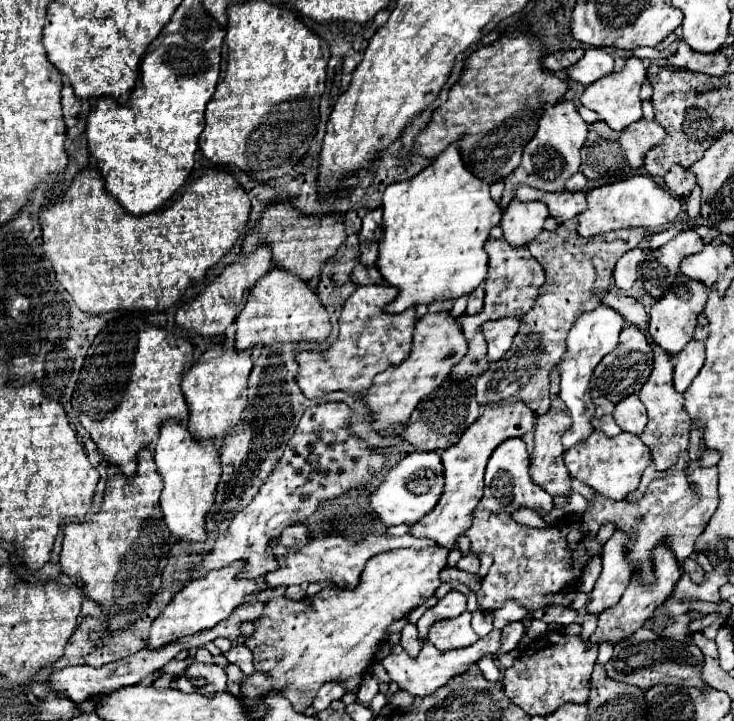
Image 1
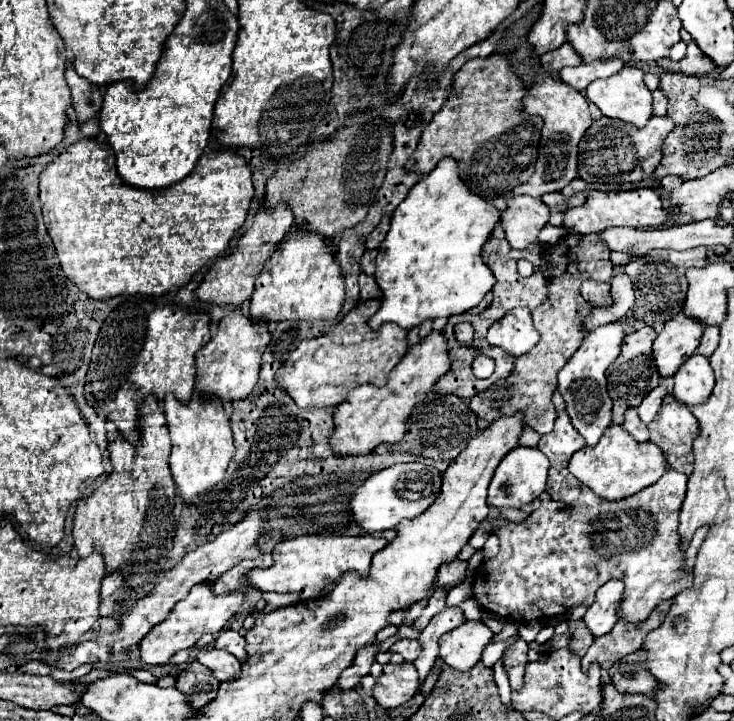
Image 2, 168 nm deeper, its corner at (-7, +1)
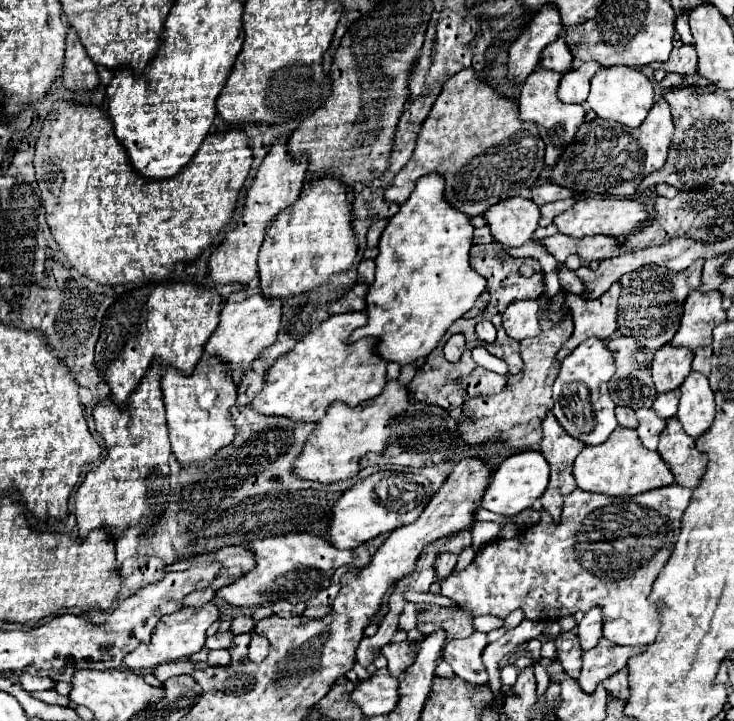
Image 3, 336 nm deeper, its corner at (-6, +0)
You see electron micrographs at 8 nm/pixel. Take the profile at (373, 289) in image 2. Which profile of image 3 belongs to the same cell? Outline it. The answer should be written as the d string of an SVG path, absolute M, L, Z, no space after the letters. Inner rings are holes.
M356 283L344 297L336 301L336 305L330 307L330 313L342 313L342 311L364 311L366 309L366 295L368 295L368 285L366 283Z

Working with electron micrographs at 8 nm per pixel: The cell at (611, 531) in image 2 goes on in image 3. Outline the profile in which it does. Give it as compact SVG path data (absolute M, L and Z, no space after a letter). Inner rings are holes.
M678 483L646 491L634 497L608 497L576 489L566 497L560 523L542 511L536 525L526 527L514 539L496 539L476 553L474 561L442 583L442 595L452 597L470 615L494 615L506 619L514 609L522 609L526 619L562 619L592 607L604 609L604 637L618 645L650 645L660 629L660 609L650 603L652 585L668 561L681 529L681 517L690 503L692 490Z

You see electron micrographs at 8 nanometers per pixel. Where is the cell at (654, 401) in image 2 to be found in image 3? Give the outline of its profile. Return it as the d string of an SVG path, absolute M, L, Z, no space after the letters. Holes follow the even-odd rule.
M678 389L668 391L668 393L658 393L656 399L652 401L652 411L660 417L674 417L676 409L678 409L676 393L678 393Z

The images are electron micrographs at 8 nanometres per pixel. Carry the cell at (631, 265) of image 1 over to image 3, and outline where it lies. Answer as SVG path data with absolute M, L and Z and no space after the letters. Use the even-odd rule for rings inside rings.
M614 283L602 297L598 299L584 299L574 297L570 293L570 311L574 315L574 333L558 351L558 361L568 357L576 345L586 341L588 337L602 337L608 339L618 329L618 297L620 297L620 283Z

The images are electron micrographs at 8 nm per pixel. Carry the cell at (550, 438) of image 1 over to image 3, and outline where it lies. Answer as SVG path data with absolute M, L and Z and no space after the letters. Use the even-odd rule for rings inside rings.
M548 411L546 419L542 421L542 431L544 437L540 441L540 451L550 465L550 483L540 499L542 509L558 521L564 497L576 489L576 481L572 477L572 463L576 455L584 449L584 443L568 435L552 411Z

